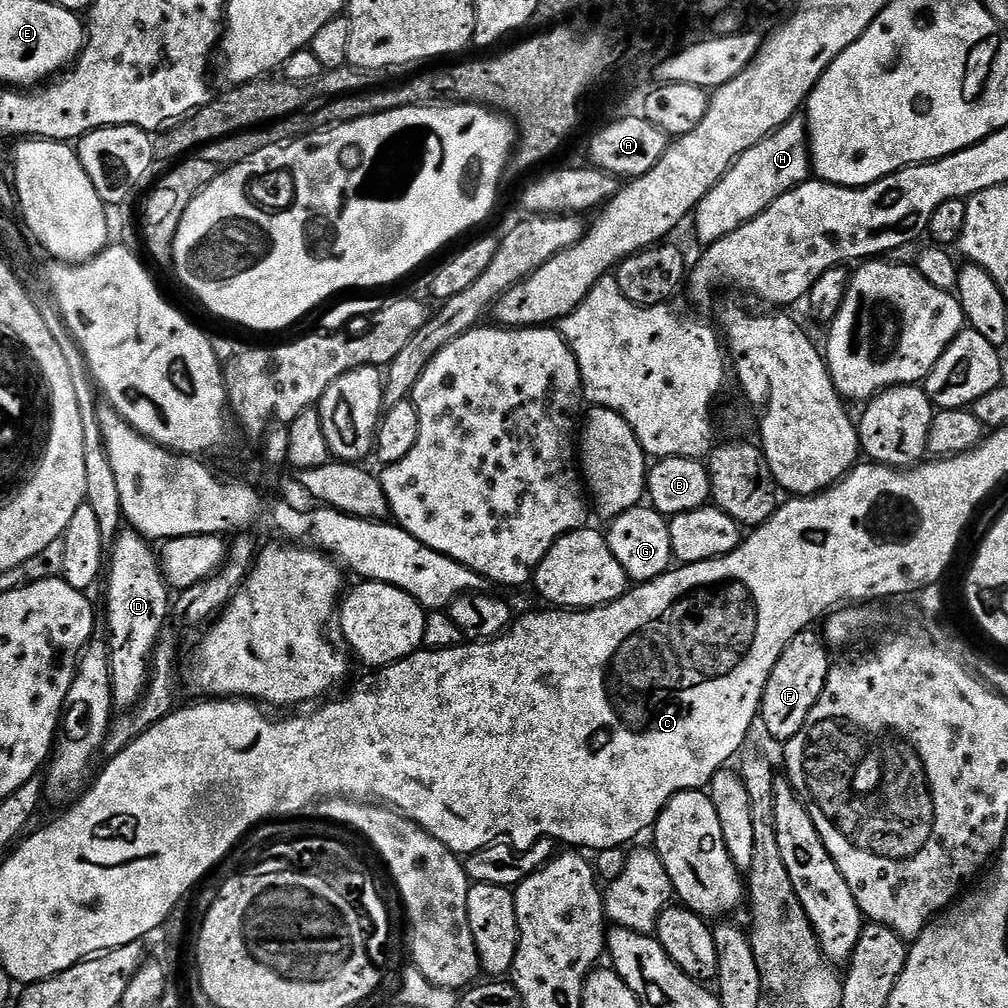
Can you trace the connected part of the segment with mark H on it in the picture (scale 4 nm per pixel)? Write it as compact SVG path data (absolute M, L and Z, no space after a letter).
M793 118L785 122L778 130L774 130L762 142L750 146L737 158L732 169L702 198L694 213L696 220L696 236L701 245L707 246L726 238L726 234L734 234L746 222L758 218L782 194L794 190L813 171L808 125L803 119Z

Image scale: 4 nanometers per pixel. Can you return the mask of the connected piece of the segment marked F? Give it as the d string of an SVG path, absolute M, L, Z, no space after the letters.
M805 630L794 634L794 638L790 638L786 650L782 650L764 687L764 697L760 703L759 714L762 724L764 720L765 730L774 739L780 740L779 742L787 742L796 737L798 730L802 730L810 710L814 710L814 706L826 686L830 667L828 655L830 655L829 649L826 647L821 633L816 630Z

